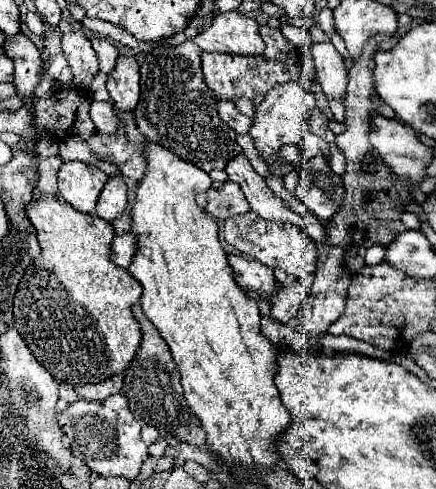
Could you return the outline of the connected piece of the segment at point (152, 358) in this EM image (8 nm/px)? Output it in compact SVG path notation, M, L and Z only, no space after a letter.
M134 306L132 312L142 328L140 350L132 360L132 366L124 372L124 394L128 398L128 406L132 414L136 414L136 418L140 418L144 424L156 426L164 434L174 436L176 440L188 442L192 446L204 446L206 434L200 426L200 420L196 418L196 414L192 414L190 406L186 404L186 398L180 386L180 374L176 370L168 344L162 340L156 326L144 316L140 306Z

